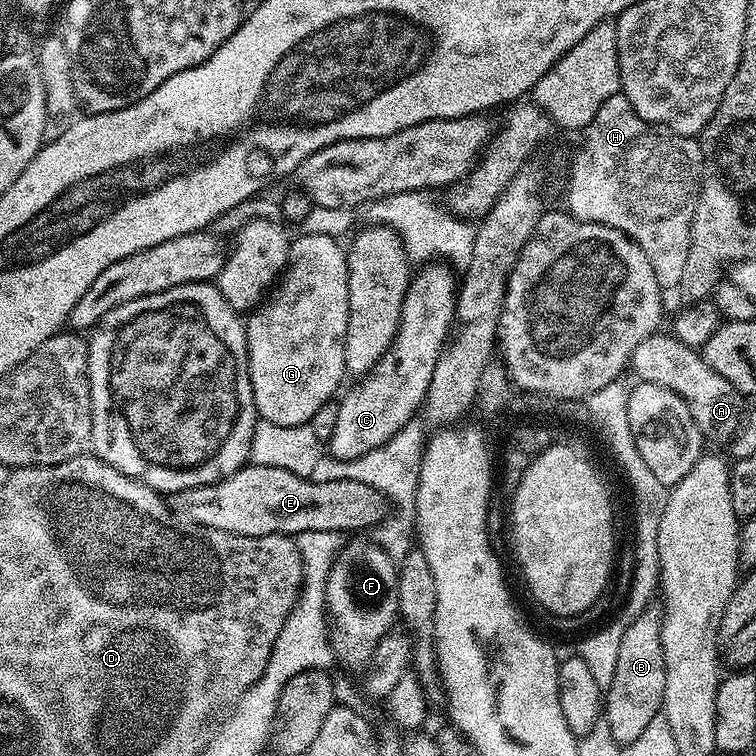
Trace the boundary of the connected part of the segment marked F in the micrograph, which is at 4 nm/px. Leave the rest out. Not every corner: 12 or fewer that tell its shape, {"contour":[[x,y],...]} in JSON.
{"contour":[[345,543],[326,578],[333,657],[367,668],[400,614],[397,561]]}

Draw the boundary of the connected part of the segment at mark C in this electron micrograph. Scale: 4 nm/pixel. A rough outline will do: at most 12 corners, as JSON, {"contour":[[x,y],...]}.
{"contour":[[444,262],[409,279],[398,334],[339,397],[326,442],[354,462],[414,419],[452,331]]}

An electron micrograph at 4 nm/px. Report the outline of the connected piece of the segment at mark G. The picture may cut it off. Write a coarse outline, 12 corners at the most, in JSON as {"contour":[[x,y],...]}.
{"contour":[[291,241],[246,320],[256,415],[308,424],[346,377],[348,253]]}

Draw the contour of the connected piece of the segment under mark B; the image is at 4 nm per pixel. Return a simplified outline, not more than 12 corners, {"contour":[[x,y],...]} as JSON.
{"contour":[[661,609],[622,635],[602,716],[621,746],[662,712]]}

